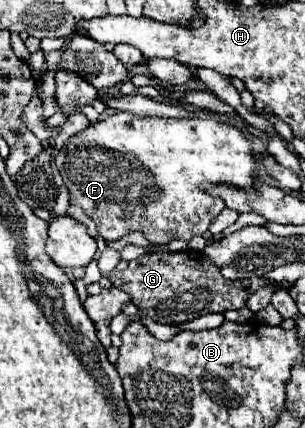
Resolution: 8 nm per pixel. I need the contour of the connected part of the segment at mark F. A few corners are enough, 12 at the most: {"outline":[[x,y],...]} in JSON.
{"outline":[[116,112],[56,168],[106,240],[190,242],[258,192],[258,156],[214,118]]}

